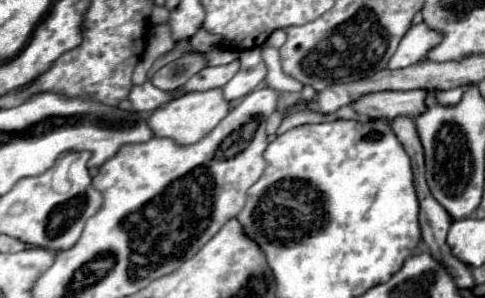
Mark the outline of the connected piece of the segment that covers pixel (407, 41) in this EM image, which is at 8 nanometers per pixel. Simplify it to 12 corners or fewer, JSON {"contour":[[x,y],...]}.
{"contour":[[412,26],[390,58],[390,70],[426,60],[440,42],[440,34]]}

